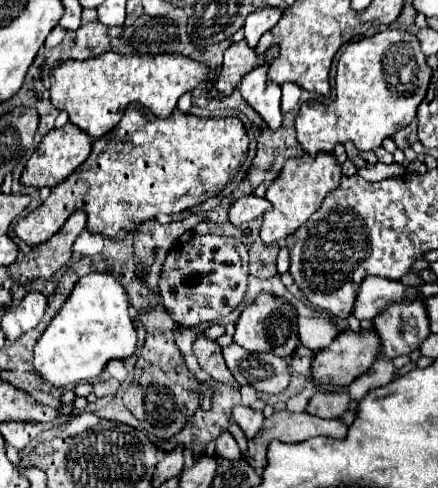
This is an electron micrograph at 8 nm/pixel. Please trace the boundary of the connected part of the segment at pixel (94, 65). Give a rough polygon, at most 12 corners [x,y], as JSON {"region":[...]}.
{"region":[[183,55],[63,61],[51,103],[93,141],[129,103],[169,117],[209,75]]}

